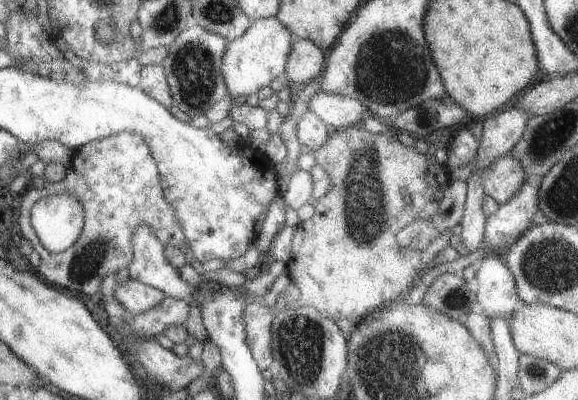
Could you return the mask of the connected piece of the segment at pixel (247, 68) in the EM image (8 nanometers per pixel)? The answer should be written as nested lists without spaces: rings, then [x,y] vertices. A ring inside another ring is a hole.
[[[273,16],[250,22],[239,37],[225,42],[220,55],[219,71],[226,92],[231,98],[248,96],[275,78],[281,79],[290,45],[295,40]]]

